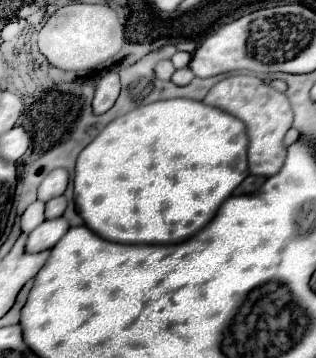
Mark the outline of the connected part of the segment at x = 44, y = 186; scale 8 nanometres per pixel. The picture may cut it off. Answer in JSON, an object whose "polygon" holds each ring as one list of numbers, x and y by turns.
{"polygon":[[54,169,38,187,38,199,50,201,54,197,60,197,66,191,68,185,68,171,66,169]]}

